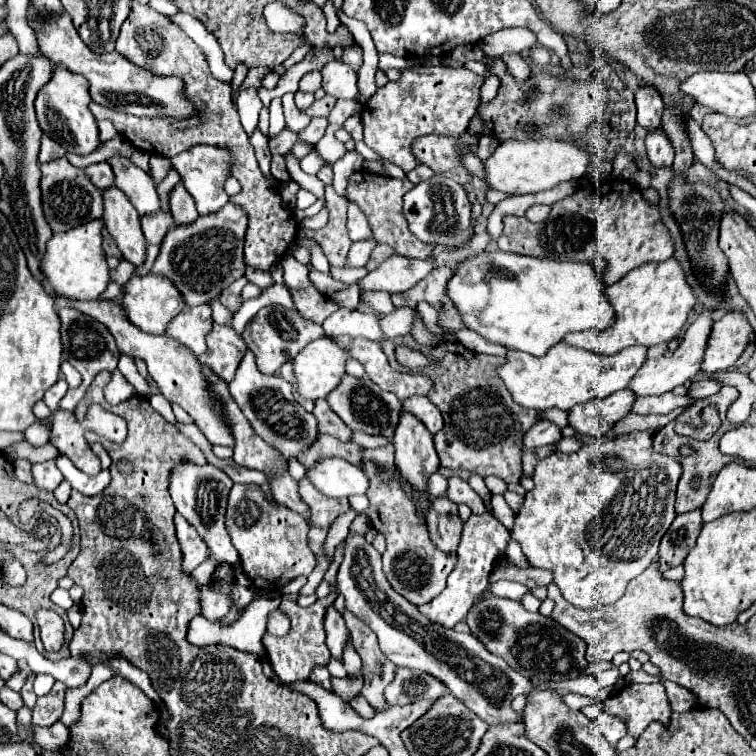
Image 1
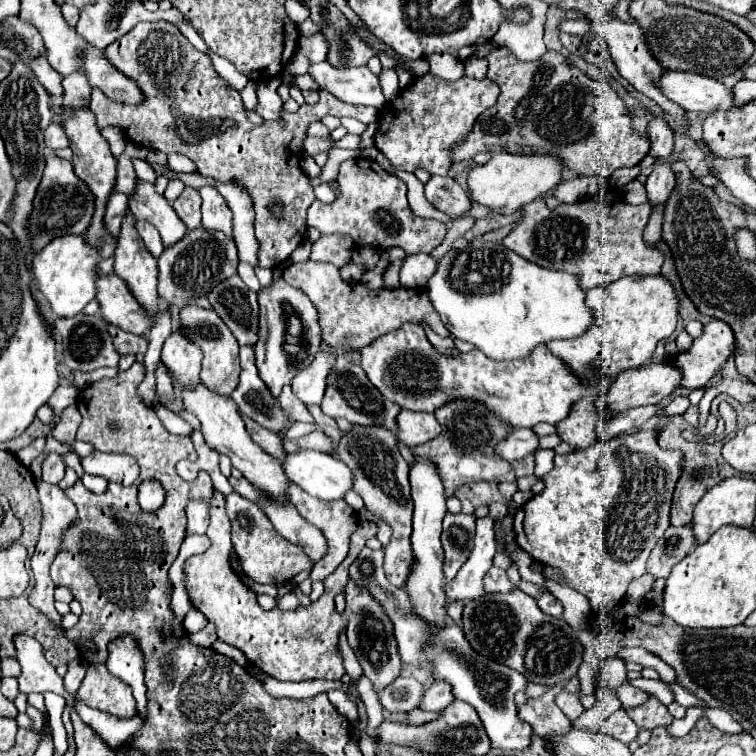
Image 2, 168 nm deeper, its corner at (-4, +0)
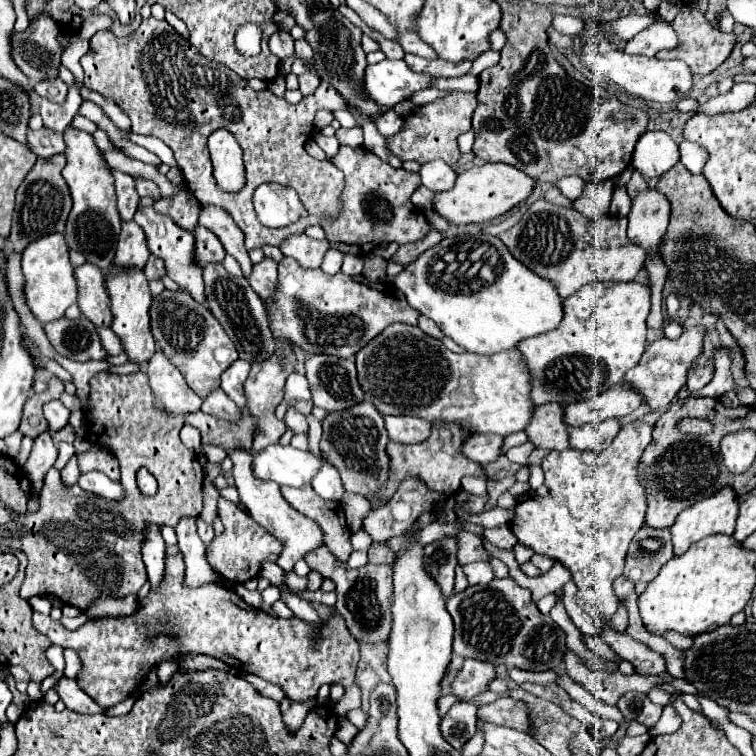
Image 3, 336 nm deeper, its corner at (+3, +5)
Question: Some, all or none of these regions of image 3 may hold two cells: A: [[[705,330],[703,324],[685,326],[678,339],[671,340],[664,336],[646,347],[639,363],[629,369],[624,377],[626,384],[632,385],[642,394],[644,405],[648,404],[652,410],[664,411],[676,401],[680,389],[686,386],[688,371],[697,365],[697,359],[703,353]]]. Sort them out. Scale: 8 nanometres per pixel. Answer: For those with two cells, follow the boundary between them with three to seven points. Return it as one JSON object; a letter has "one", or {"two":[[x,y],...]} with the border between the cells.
{"A":"one"}

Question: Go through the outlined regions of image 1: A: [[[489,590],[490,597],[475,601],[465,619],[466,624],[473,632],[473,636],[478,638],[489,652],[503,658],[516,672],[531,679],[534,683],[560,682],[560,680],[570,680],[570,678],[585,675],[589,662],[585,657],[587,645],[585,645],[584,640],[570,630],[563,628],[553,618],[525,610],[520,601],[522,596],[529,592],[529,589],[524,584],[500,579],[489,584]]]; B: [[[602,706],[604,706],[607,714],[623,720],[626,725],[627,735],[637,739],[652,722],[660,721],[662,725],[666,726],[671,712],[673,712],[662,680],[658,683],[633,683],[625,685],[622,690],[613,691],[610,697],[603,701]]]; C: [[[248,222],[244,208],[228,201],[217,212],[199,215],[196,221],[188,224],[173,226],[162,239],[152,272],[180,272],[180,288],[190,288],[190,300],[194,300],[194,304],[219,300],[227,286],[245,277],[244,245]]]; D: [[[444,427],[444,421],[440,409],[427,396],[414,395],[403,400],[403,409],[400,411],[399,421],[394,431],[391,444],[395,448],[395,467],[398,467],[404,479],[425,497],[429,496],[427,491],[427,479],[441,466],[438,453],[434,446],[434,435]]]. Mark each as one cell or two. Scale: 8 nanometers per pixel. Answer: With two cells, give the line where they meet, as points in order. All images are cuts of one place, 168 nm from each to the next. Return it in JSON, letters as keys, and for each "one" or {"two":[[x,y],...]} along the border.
{"A":{"two":[[491,595],[505,597],[519,601]]},"B":"one","C":"one","D":{"two":[[403,409],[412,413],[433,435]]}}

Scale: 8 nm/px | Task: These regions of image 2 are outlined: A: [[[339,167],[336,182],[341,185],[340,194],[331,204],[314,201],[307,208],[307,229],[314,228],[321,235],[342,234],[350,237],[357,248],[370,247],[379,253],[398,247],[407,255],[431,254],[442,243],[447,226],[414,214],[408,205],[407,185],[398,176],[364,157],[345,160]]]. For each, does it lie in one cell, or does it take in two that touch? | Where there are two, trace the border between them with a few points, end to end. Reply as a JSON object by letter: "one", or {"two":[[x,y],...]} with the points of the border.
{"A":"one"}

